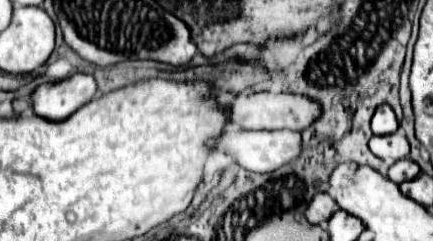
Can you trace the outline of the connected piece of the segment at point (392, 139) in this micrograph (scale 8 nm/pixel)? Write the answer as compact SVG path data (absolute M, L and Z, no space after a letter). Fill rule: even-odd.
M390 133L390 135L374 135L370 139L370 151L388 161L388 163L394 163L398 159L406 159L410 155L410 143L406 139L404 133Z

